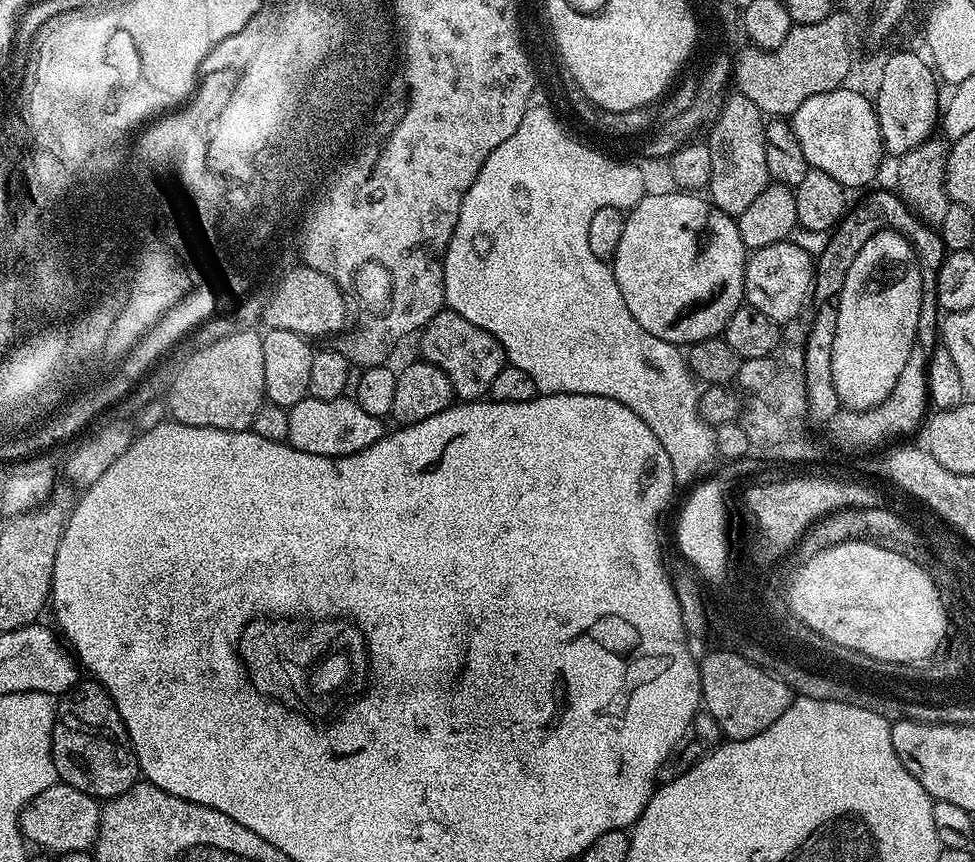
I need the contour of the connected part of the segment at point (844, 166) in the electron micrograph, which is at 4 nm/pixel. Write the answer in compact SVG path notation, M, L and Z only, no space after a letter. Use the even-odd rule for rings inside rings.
M841 86L832 92L814 94L814 98L806 98L806 102L802 102L802 106L798 106L798 110L792 113L790 123L802 146L802 154L806 154L808 165L817 172L830 174L830 178L837 180L845 190L852 190L870 183L875 178L876 171L880 168L882 145L873 101L848 87Z

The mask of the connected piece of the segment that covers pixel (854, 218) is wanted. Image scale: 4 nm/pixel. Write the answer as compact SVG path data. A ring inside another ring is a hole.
M895 191L892 192L872 192L860 205L849 207L845 211L839 224L836 225L835 235L831 237L829 242L829 252L824 252L814 264L814 276L817 281L820 280L836 280L839 281L846 274L846 270L850 270L850 262L854 262L854 254L858 254L860 245L866 242L868 236L874 235L875 232L881 231L885 226L893 220L893 225L898 226L898 231L907 236L909 244L916 252L916 261L920 264L922 270L922 278L925 285L935 285L936 275L942 266L946 249L939 231L933 225L924 223Z

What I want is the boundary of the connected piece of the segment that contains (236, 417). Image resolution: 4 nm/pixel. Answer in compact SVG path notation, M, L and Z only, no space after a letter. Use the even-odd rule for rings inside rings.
M259 331L239 332L204 348L195 349L181 366L166 395L167 415L177 424L217 428L227 432L251 429L254 414L266 402L262 370L262 336Z

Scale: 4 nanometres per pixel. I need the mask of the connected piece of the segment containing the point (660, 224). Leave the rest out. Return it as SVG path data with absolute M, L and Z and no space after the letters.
M671 190L672 192L656 192L645 195L643 200L639 200L635 208L631 209L624 217L622 226L622 239L618 241L618 250L610 261L610 267L614 278L618 282L618 290L622 290L622 299L626 301L626 306L630 314L634 314L634 319L642 330L654 334L654 338L662 338L666 342L677 346L691 346L708 340L712 336L720 336L724 327L730 322L734 310L738 310L745 303L744 294L744 265L746 263L746 249L742 242L742 234L738 230L735 219L728 216L722 210L718 210L711 199L703 195Z

